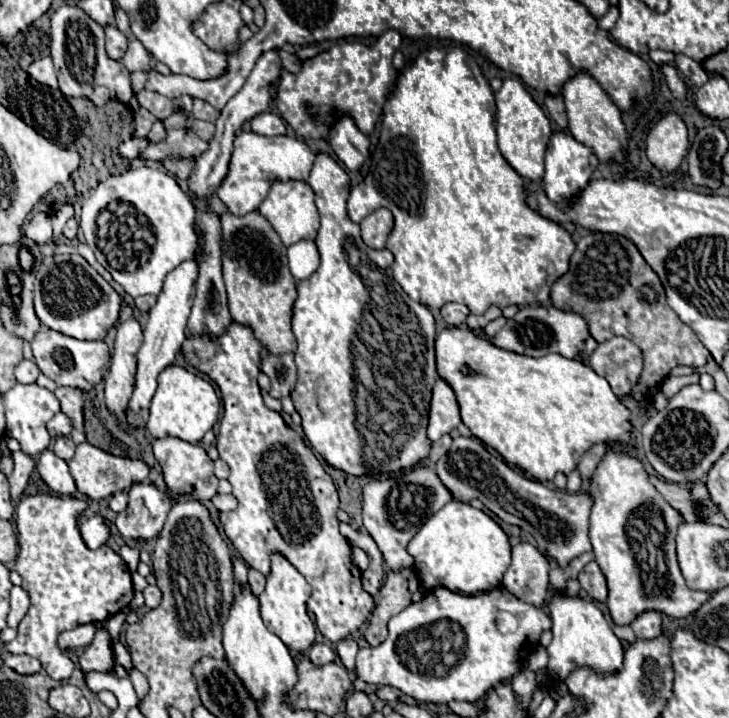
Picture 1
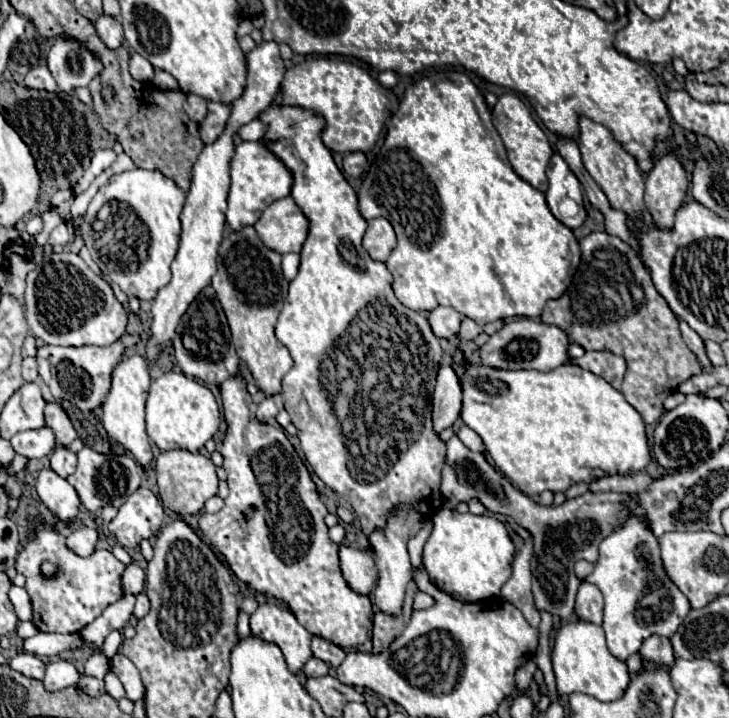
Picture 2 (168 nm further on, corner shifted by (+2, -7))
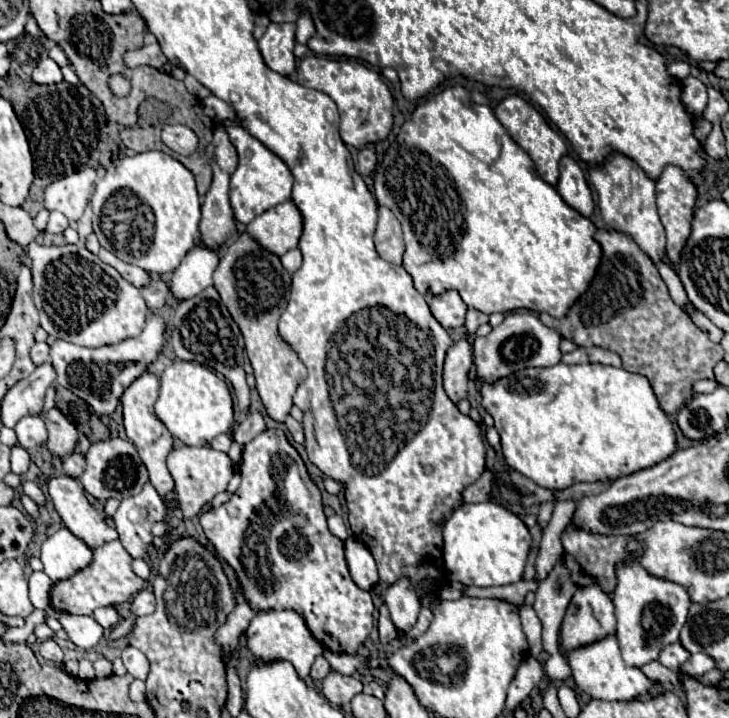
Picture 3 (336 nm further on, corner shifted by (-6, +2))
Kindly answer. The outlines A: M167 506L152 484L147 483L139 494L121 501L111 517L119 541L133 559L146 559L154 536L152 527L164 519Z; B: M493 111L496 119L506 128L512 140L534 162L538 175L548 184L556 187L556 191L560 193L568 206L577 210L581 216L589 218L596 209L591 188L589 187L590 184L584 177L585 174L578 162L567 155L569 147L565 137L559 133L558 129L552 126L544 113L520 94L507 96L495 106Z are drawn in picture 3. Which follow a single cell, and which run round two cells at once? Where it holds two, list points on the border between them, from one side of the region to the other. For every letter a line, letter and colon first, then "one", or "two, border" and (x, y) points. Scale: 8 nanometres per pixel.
A: one
B: two, border (566, 155), (559, 160), (558, 179), (555, 186)

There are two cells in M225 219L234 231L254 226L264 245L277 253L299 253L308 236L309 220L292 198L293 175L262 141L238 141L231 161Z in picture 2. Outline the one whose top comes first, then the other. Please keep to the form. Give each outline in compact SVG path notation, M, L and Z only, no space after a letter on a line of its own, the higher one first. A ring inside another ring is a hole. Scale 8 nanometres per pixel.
M262 141L236 142L235 155L231 161L230 180L225 219L234 231L256 224L264 209L273 201L289 195L293 185L291 171Z
M289 194L270 203L253 226L264 245L283 256L301 251L309 220Z

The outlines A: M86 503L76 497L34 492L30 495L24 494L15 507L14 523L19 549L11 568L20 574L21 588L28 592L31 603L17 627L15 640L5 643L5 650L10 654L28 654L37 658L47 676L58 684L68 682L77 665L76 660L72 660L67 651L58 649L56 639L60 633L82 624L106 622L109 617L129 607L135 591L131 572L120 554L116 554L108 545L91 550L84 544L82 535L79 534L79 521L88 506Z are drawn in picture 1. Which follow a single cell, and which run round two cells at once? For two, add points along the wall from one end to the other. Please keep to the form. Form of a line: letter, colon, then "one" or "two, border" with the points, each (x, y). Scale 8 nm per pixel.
A: one

